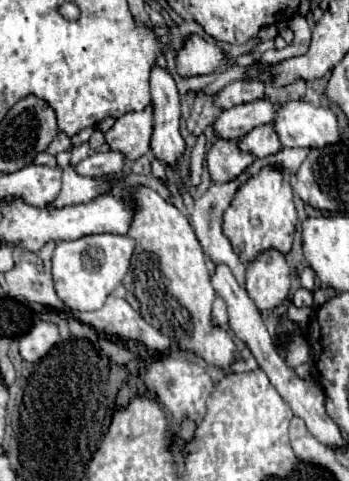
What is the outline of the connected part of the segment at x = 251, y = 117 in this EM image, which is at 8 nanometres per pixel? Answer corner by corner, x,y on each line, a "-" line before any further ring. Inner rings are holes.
261,98
249,104
239,104
229,110
223,110
221,116
213,122
217,134
225,140
241,138
257,126
271,124
277,118
279,104
269,98

